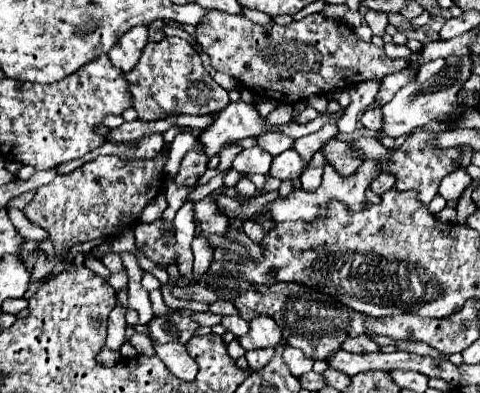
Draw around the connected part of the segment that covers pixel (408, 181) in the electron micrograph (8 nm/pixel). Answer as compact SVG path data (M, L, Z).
M415 131L411 133L405 143L397 149L385 149L381 145L379 139L375 137L359 137L355 141L349 143L349 149L359 153L363 157L363 161L375 161L375 165L383 171L383 173L391 173L395 177L395 189L399 191L417 191L417 199L425 205L431 203L431 199L437 195L437 187L441 183L441 179L445 175L449 175L451 171L459 169L461 163L459 163L459 157L461 157L461 147L449 147L449 149L439 149L435 147L435 139L439 137L441 133L431 133L431 131Z

